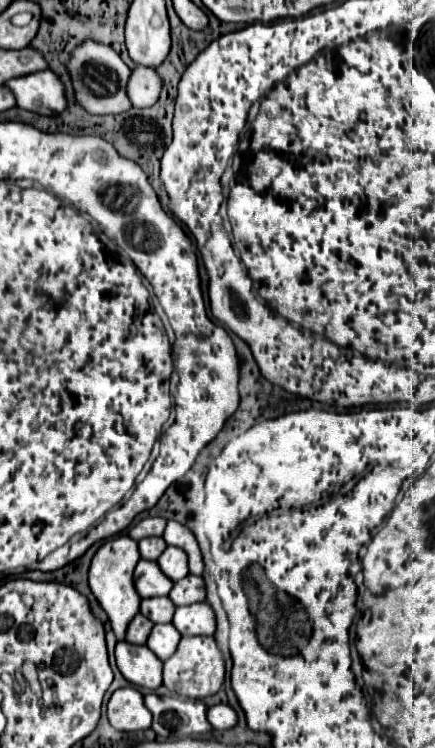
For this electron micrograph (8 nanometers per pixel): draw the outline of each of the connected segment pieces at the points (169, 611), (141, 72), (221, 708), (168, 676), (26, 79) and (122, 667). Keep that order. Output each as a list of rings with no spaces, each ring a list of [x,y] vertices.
[[[162,596],[162,598],[146,598],[140,604],[140,612],[152,620],[154,624],[158,622],[170,622],[174,616],[174,604],[170,598]]]
[[[136,66],[128,80],[126,94],[128,94],[132,108],[146,108],[158,100],[160,88],[162,88],[162,82],[160,82],[160,76],[156,70]]]
[[[216,704],[208,708],[208,722],[214,730],[228,730],[236,724],[236,712],[228,704]]]
[[[212,636],[182,638],[176,652],[164,662],[164,686],[186,698],[206,698],[220,690],[224,682],[224,658]]]
[[[50,70],[8,80],[6,88],[10,88],[16,98],[16,106],[22,110],[52,116],[60,114],[66,108],[64,86]]]
[[[130,642],[116,644],[116,664],[122,676],[134,686],[158,688],[162,684],[162,662],[148,646],[134,646]]]

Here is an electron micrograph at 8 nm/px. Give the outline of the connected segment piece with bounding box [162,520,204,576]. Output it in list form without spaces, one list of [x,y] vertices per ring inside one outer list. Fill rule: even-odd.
[[[168,520],[162,538],[166,540],[166,544],[178,546],[178,548],[182,548],[182,550],[188,554],[190,574],[196,574],[196,576],[202,574],[202,570],[204,570],[202,554],[200,554],[200,548],[198,548],[198,542],[196,542],[194,534],[192,534],[186,526],[182,526],[182,524],[176,522],[176,520]]]

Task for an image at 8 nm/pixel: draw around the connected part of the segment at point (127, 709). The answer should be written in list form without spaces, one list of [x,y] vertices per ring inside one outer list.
[[[118,688],[108,702],[108,718],[116,730],[134,732],[146,730],[152,724],[152,714],[144,706],[142,694],[136,688]]]

